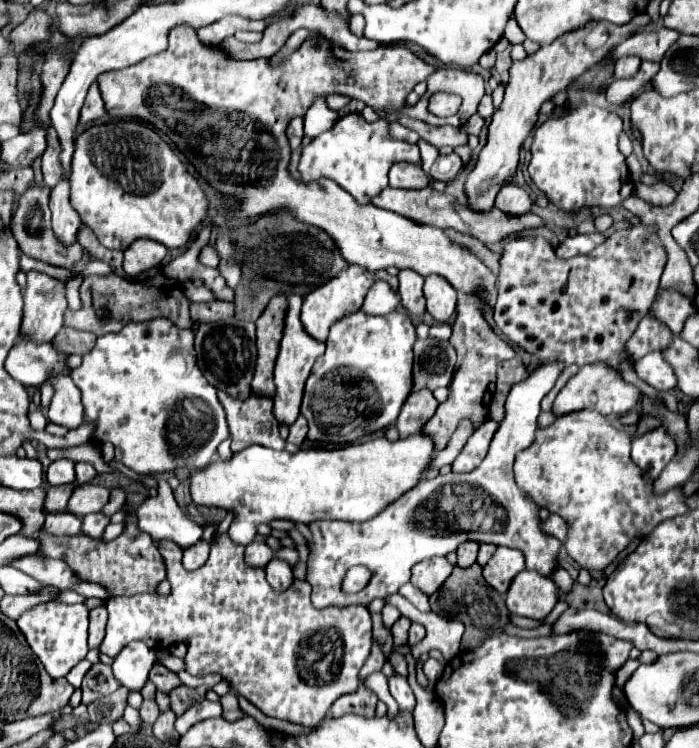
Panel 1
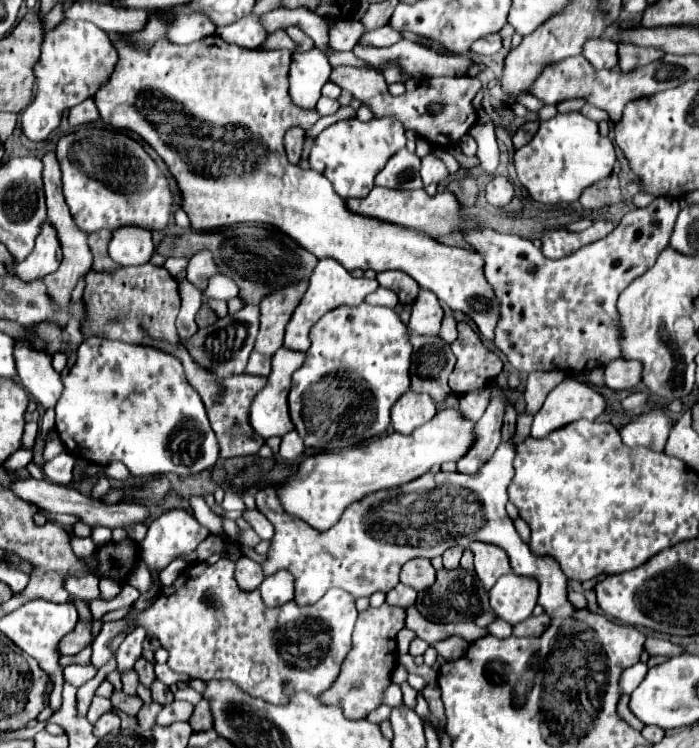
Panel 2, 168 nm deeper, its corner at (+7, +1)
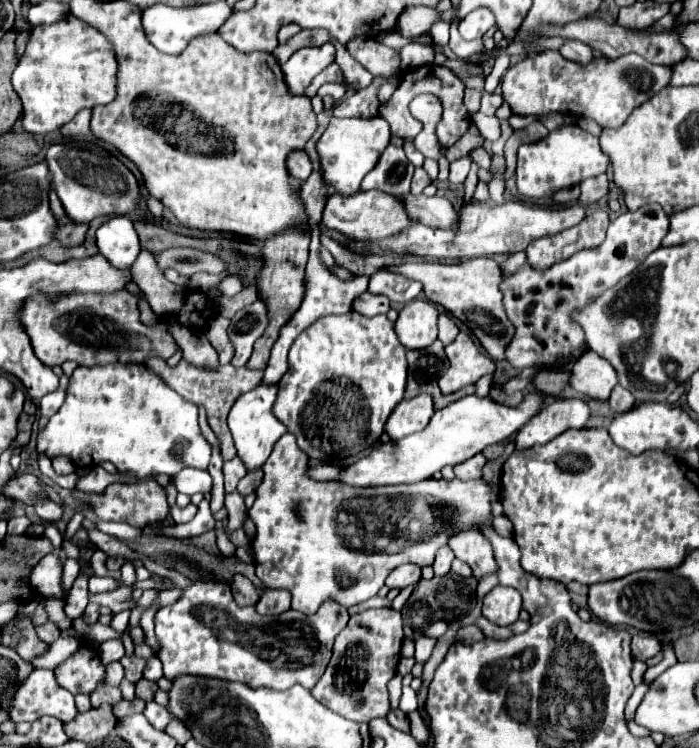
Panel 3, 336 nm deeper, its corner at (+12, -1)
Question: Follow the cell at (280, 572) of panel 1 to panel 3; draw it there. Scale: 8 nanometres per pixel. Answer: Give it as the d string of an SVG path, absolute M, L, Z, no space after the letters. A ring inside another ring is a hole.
M266 589L262 591L260 601L256 603L256 611L260 615L280 615L290 609L290 593L284 589Z

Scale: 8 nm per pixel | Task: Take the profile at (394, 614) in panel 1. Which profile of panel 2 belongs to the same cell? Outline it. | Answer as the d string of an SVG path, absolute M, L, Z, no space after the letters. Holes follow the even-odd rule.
M383 603L381 607L359 613L355 631L353 631L353 649L349 651L345 665L341 665L341 675L329 691L321 695L323 703L337 705L343 709L349 719L365 719L373 709L381 705L381 693L391 683L391 671L397 663L395 635L405 625L405 609Z

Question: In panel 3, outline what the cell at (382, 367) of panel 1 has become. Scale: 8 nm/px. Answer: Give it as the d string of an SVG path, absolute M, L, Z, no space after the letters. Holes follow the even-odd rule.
M348 311L336 317L322 317L312 325L312 329L300 333L292 343L288 353L288 371L278 381L278 395L272 405L272 413L286 425L288 433L296 437L298 447L310 459L342 459L346 457L342 451L344 447L338 443L342 433L358 433L366 447L372 447L380 439L388 415L404 399L406 375L406 349L400 345L394 323L386 315L364 317L356 311Z

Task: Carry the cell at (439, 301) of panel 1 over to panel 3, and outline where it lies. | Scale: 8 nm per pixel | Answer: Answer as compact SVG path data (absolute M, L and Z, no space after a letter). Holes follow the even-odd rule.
M416 299L408 303L398 313L398 319L394 323L400 343L410 351L430 347L438 335L436 317L438 317L438 311L434 303L424 299Z

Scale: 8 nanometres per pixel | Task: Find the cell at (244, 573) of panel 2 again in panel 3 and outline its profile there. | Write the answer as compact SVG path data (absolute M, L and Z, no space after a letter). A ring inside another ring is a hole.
M236 575L234 583L232 583L232 595L238 603L238 607L246 607L246 605L256 605L260 599L260 589L256 589L246 577Z

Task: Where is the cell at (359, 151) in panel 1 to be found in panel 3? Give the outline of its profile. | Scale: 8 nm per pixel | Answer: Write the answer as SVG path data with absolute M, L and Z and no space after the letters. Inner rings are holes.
M380 115L368 119L338 119L332 117L330 125L322 133L316 149L320 155L320 165L324 171L324 181L338 193L356 193L360 189L360 181L364 175L374 169L380 153L390 143L390 125Z

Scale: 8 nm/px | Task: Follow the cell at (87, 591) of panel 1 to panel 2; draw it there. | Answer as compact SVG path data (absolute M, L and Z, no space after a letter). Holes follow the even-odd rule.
M103 579L103 585L99 587L99 599L101 601L111 601L117 593L121 591L121 583L111 583L109 579Z

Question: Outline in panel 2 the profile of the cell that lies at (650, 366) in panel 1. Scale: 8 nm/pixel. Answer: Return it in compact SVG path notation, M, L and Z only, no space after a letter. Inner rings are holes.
M615 359L605 367L605 383L615 391L637 387L643 379L641 375L643 363L637 363L633 359Z

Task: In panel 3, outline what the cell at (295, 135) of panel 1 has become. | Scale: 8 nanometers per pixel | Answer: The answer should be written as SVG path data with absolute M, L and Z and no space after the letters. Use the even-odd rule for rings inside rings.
M304 151L290 153L286 165L288 165L288 171L292 173L292 177L302 179L302 181L306 181L308 175L312 173L312 163L310 163L310 159L308 159L308 155Z

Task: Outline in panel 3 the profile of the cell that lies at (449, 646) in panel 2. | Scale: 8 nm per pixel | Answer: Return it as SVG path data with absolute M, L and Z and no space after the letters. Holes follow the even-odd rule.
M418 637L416 639L416 653L414 653L414 659L416 663L426 663L432 649L434 649L434 643L436 639L428 639L428 637Z

